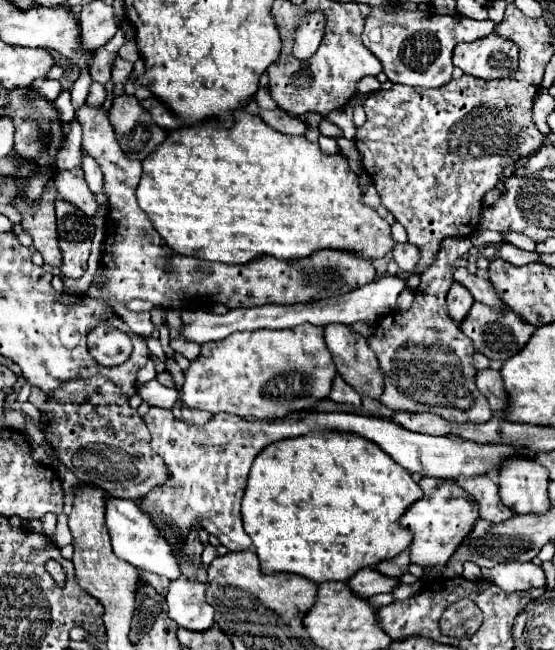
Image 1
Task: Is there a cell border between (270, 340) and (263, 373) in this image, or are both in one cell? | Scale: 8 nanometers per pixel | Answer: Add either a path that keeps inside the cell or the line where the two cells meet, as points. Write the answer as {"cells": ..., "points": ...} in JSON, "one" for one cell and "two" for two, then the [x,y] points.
{"cells":"one","points":[[265,356]]}

